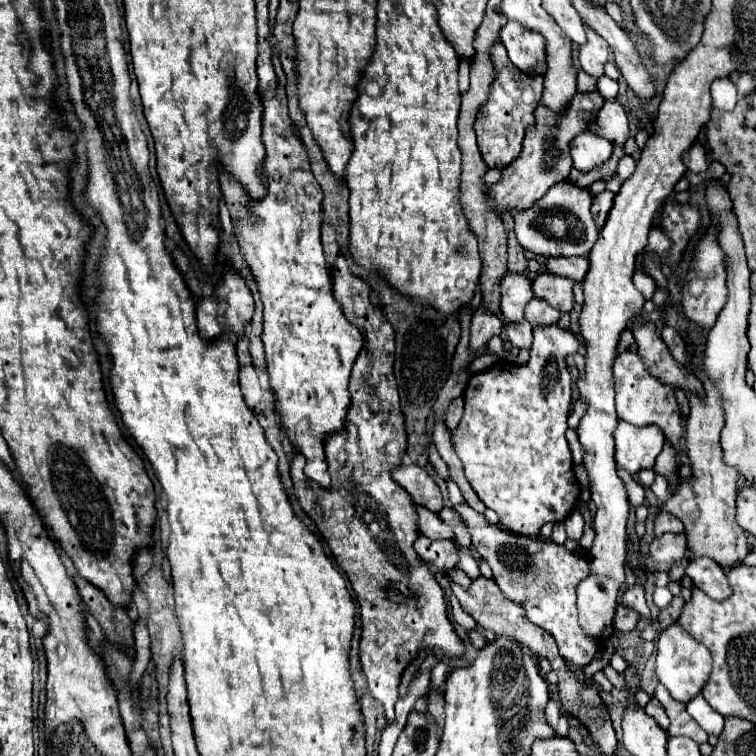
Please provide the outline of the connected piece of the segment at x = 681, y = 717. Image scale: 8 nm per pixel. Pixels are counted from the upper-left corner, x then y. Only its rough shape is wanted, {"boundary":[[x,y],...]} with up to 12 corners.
{"boundary":[[664,685],[654,697],[670,717],[668,735],[686,735],[698,745],[708,741],[686,705],[672,699]]}

